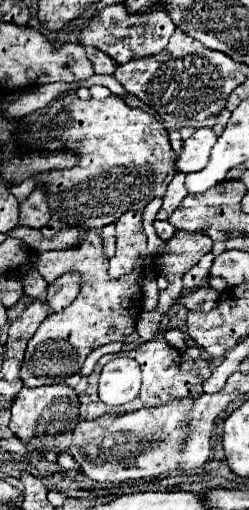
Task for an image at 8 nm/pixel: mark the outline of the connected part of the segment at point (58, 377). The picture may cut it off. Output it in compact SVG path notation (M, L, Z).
M86 231L76 247L42 253L36 269L46 281L56 281L62 273L78 269L82 275L82 289L72 305L48 315L36 335L28 341L20 369L20 379L26 387L54 385L76 375L92 349L110 341L124 341L134 331L136 317L142 311L142 269L116 281L110 279L108 259L102 255L102 239L98 231Z

